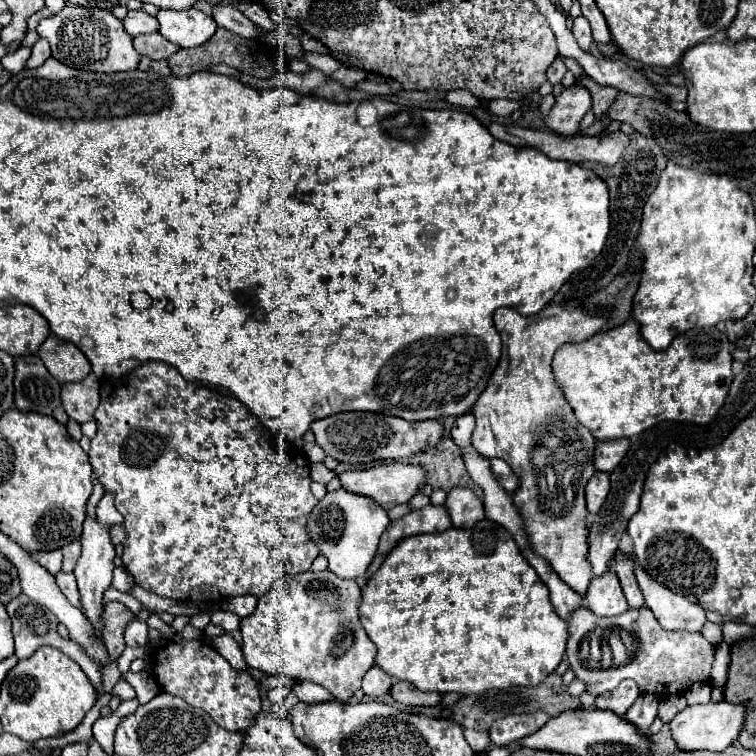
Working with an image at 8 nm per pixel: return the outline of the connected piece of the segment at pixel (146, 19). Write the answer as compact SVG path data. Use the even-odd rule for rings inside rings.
M129 10L127 16L123 18L123 26L129 36L157 32L157 20L149 16L145 10Z

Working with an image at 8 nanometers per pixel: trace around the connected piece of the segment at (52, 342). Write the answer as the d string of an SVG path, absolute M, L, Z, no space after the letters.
M49 334L49 338L39 348L39 358L45 362L49 374L53 374L61 384L81 382L91 374L91 364L85 354L71 342Z

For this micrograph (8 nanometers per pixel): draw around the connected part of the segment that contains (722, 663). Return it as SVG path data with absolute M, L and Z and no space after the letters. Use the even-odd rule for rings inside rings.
M721 642L715 646L715 660L711 666L711 686L723 686L727 678L727 668L729 668L729 644Z

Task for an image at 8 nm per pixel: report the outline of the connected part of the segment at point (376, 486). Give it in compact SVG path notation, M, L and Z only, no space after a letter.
M377 464L363 470L341 472L339 480L341 480L341 488L359 496L369 496L385 510L391 510L397 504L409 502L421 490L421 486L425 484L425 470L421 466L409 466L409 464Z

